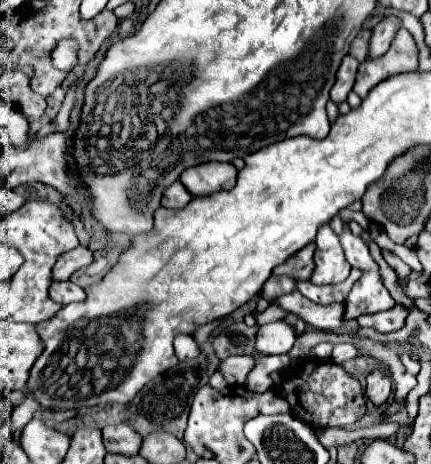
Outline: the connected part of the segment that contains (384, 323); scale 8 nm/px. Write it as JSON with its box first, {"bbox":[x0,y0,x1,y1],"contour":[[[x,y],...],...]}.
{"bbox":[357,305,407,333],"contour":[[[395,305],[393,309],[383,311],[383,313],[359,317],[357,323],[359,323],[359,327],[373,327],[379,333],[391,333],[391,331],[397,331],[403,327],[405,317],[407,317],[407,309],[401,305]]]}

